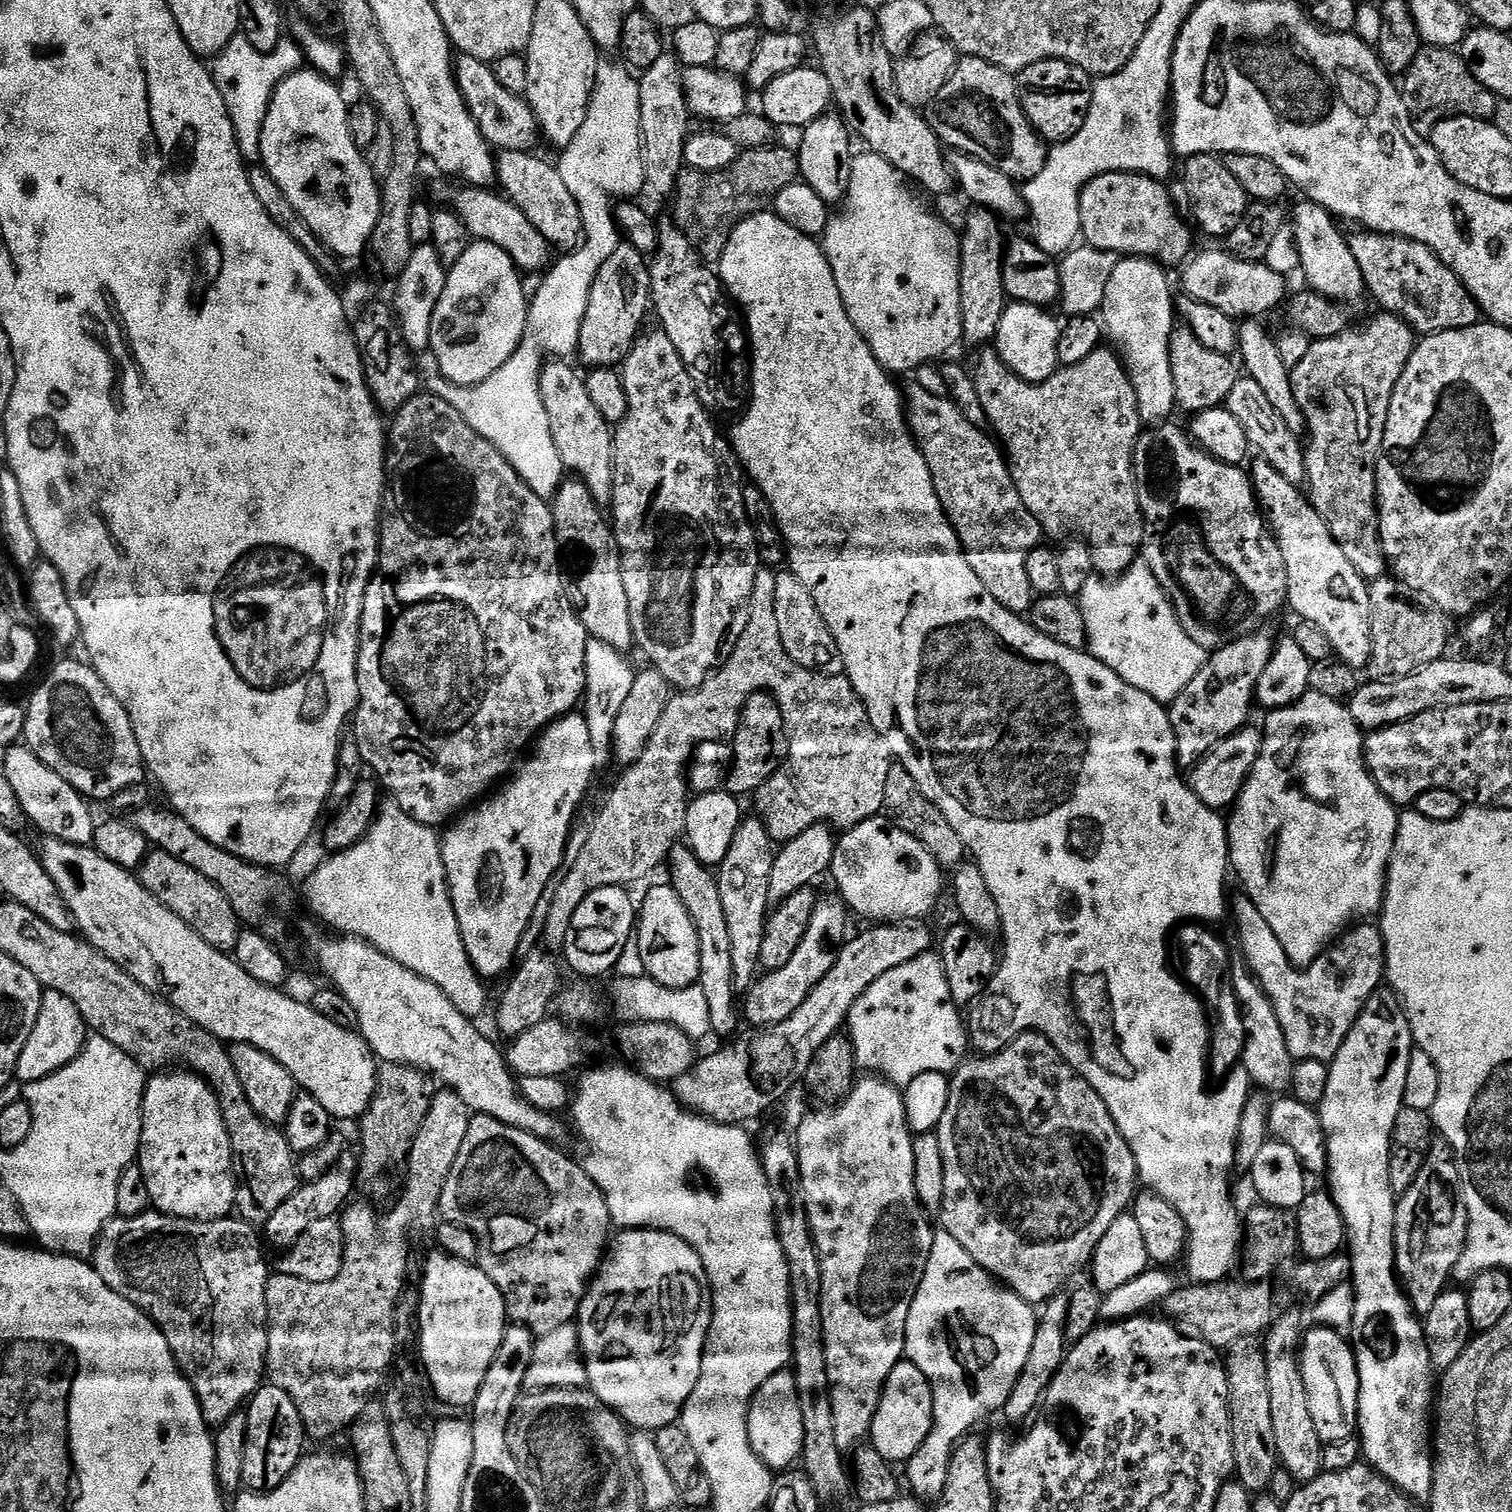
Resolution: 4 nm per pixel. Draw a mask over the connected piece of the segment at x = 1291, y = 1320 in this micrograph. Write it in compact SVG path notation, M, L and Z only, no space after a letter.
M1281 1311L1266 1333L1262 1347L1266 1353L1266 1379L1270 1381L1270 1411L1274 1425L1274 1446L1283 1471L1290 1473L1298 1482L1316 1479L1324 1472L1322 1454L1325 1441L1320 1439L1310 1415L1310 1398L1306 1398L1306 1382L1302 1382L1300 1346L1306 1324L1296 1312Z

